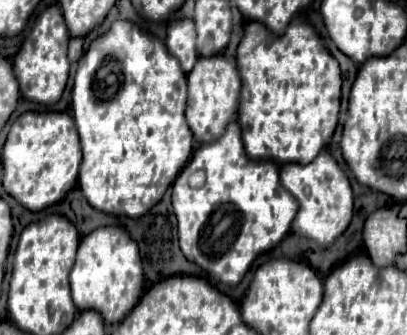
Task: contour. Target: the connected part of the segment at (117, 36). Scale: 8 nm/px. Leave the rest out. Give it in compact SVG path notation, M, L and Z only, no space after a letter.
M116 19L104 35L90 43L76 69L72 111L82 145L78 185L94 209L112 215L140 217L162 199L168 185L184 169L194 147L194 135L186 125L184 109L186 73L156 35L142 31L128 19Z

